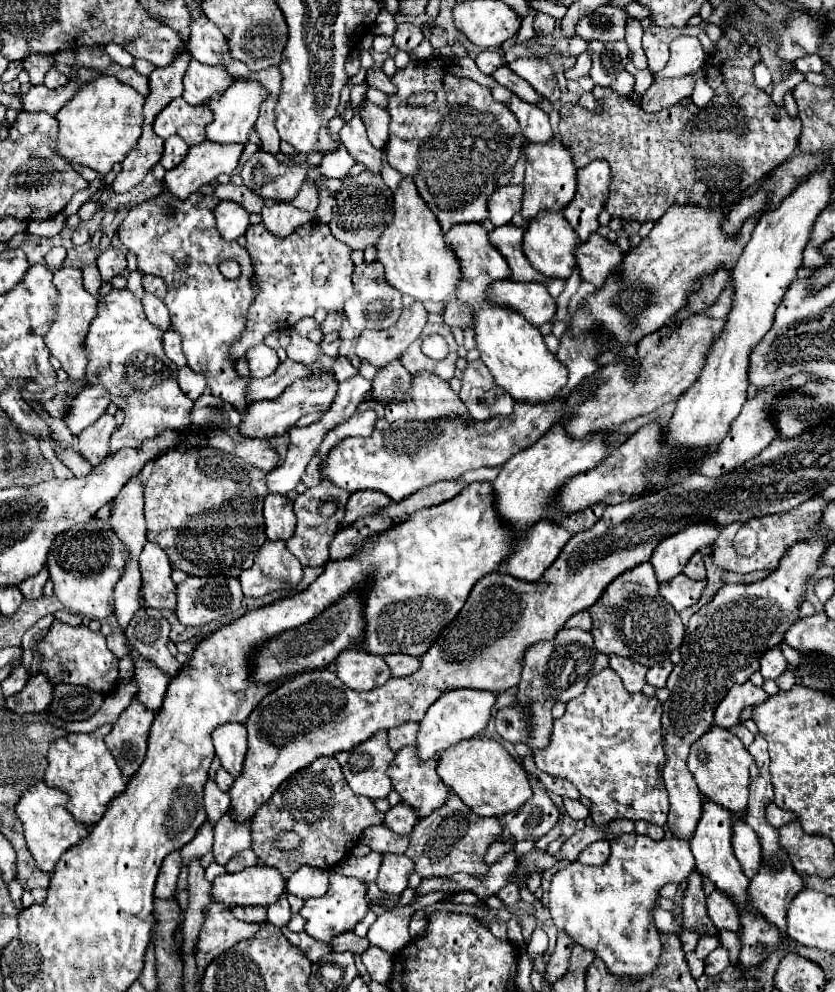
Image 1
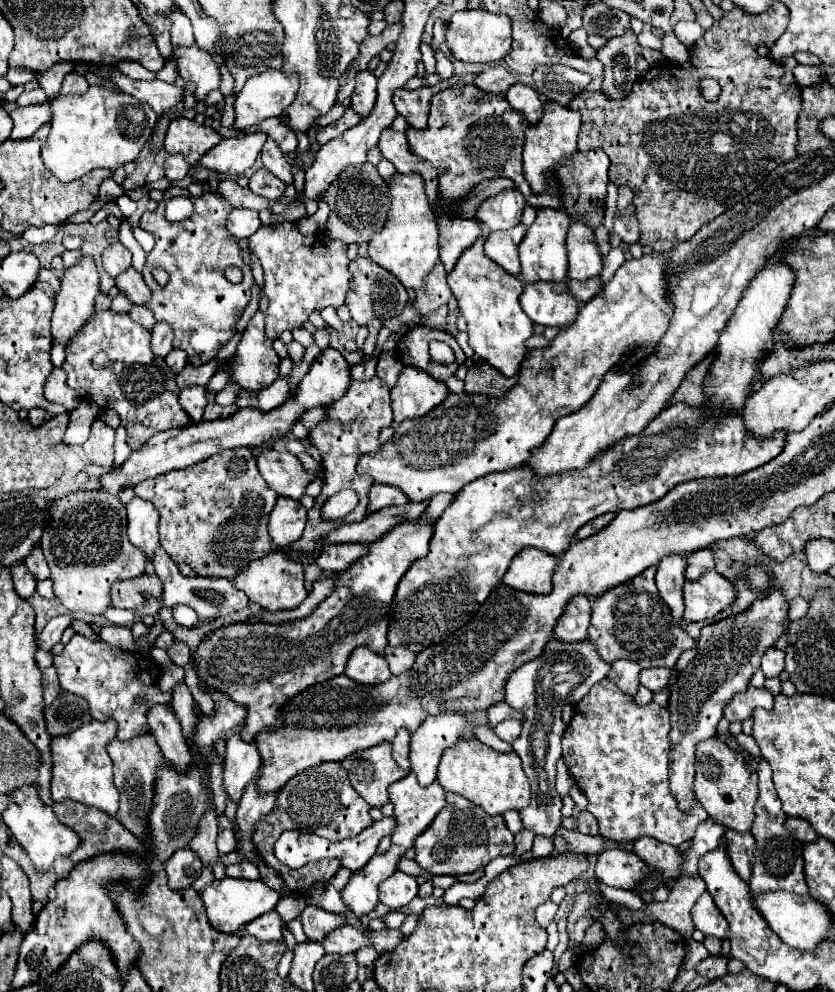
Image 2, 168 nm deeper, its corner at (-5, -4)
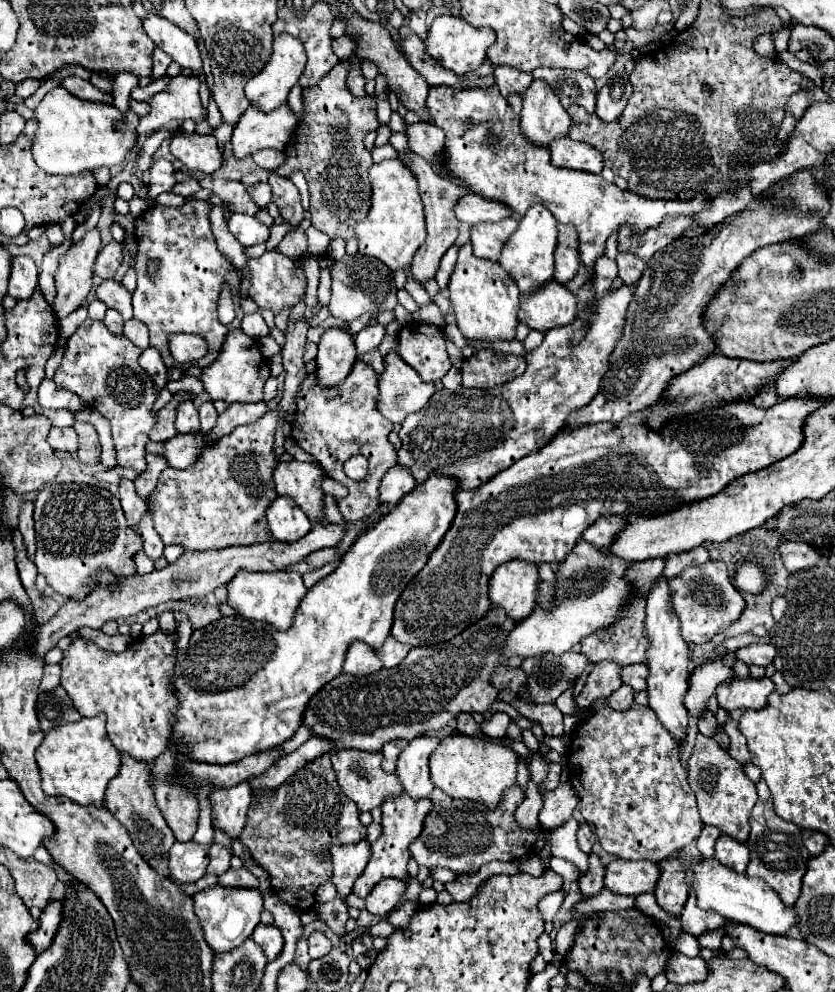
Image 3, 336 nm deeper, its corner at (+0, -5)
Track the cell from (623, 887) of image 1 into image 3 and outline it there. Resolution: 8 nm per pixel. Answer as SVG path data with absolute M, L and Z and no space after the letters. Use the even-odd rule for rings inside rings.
M705 826L697 838L697 848L701 852L701 858L713 858L715 856L715 842L719 838L719 830L715 826Z

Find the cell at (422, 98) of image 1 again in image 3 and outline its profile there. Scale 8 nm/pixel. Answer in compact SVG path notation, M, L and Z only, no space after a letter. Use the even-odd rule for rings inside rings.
M415 122L409 124L407 130L407 140L409 140L409 148L415 150L415 154L423 154L423 158L427 158L433 164L433 170L441 176L445 176L439 154L443 150L445 144L445 134L441 128L435 128L429 122Z

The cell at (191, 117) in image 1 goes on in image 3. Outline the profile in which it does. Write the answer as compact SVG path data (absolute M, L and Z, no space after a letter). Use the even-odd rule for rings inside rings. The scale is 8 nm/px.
M177 130L169 136L169 150L189 170L213 174L221 166L221 152L213 134L185 134Z

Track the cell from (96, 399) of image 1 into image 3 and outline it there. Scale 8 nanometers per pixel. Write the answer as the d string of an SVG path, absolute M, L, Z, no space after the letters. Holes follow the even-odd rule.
M53 428L47 436L47 442L53 450L61 452L75 452L77 450L77 434L75 428Z

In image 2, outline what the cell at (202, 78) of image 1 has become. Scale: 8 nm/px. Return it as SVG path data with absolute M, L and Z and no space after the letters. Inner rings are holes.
M196 43L192 47L176 47L174 49L174 59L180 71L180 77L184 81L194 81L196 83L196 93L194 97L202 101L202 97L220 87L220 73L218 65L212 59L210 53L200 49Z

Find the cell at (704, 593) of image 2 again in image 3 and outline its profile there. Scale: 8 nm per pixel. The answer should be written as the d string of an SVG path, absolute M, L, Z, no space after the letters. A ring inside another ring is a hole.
M709 560L703 566L691 566L683 570L683 574L669 580L669 588L673 594L675 614L681 622L681 636L685 638L685 642L707 642L713 634L737 620L741 610L745 608L745 600L741 598L739 590L729 582L727 566L721 560Z

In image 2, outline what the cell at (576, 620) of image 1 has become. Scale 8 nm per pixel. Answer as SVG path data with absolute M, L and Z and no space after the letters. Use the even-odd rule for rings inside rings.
M584 595L572 597L572 601L568 601L564 613L560 615L560 619L556 621L558 625L554 627L554 633L566 641L566 643L576 643L576 641L584 641L586 639L586 629L590 623L590 599Z

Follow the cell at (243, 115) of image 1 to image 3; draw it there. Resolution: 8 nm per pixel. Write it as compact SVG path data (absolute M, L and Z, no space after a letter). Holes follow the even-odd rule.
M281 34L281 36L275 36L273 40L273 56L271 56L271 62L267 62L267 66L257 74L253 76L247 86L245 86L245 96L247 100L251 102L251 106L259 112L273 112L275 108L283 106L287 102L287 96L289 96L289 90L297 84L301 72L303 72L303 66L305 66L305 50L303 50L303 44L293 38L293 36L287 36L287 34Z

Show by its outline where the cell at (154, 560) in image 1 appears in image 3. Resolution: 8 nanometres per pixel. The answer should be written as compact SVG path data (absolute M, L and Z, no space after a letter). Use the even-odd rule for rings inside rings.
M121 480L119 482L119 500L125 512L125 518L129 522L129 526L139 532L139 524L141 518L147 514L147 504L145 500L135 492L135 486L131 480Z

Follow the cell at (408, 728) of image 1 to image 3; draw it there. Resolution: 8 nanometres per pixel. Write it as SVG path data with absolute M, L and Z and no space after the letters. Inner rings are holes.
M391 740L387 746L383 746L383 764L381 766L385 772L395 772L397 756L405 746L407 746L407 742L403 742L403 740Z

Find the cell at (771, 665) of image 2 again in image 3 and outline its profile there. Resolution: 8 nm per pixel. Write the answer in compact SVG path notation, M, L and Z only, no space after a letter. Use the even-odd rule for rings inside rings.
M749 644L745 648L739 648L735 654L745 664L769 666L775 660L775 646L773 644Z

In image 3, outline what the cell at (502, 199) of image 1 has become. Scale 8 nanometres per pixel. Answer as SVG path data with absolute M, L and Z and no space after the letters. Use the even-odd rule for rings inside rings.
M469 192L457 202L455 216L459 222L475 226L481 222L501 222L511 216L511 208L499 200L481 198L479 194Z

